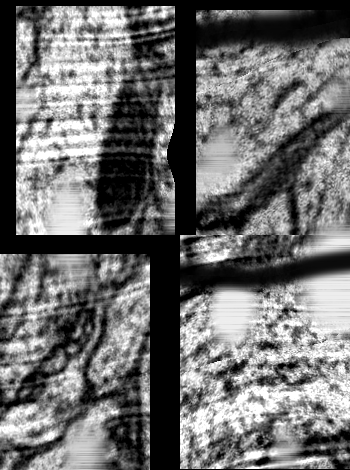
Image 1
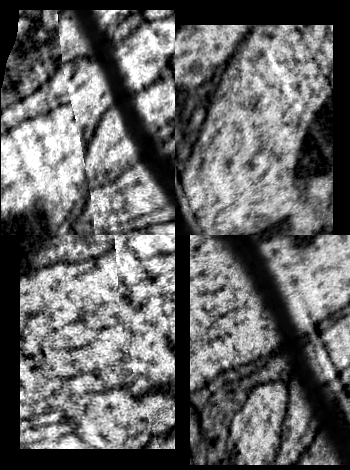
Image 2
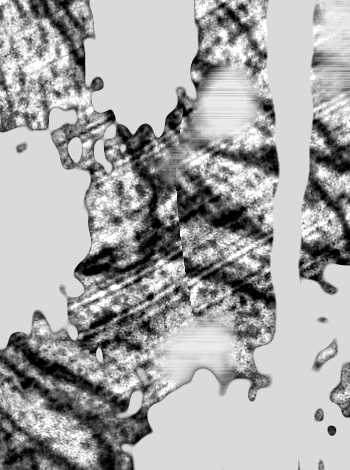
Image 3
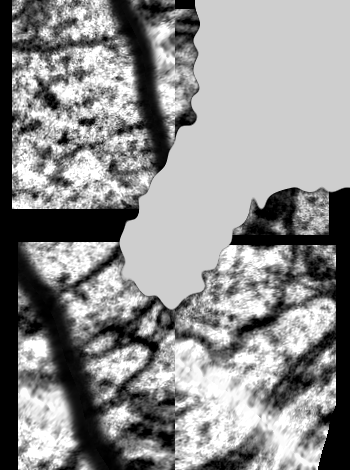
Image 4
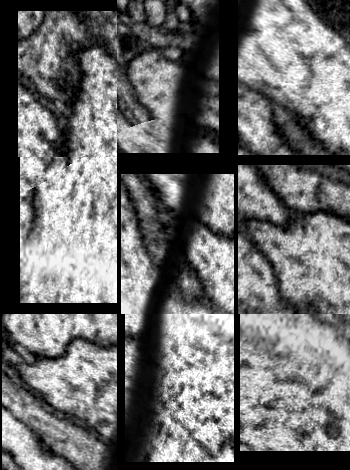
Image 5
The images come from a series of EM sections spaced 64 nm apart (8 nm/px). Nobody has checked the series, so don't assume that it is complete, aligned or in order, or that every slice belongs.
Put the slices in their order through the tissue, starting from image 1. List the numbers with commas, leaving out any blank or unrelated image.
1, 2, 4, 3, 5

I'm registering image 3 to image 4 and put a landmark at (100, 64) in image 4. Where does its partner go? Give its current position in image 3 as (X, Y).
(258, 321)

